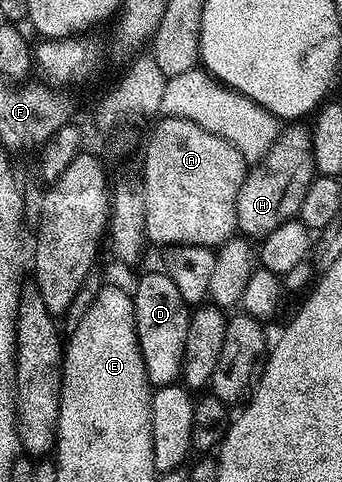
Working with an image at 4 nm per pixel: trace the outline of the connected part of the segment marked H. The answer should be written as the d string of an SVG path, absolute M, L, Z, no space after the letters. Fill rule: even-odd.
M294 122L283 127L278 133L276 142L247 171L244 182L240 186L240 194L236 198L237 231L246 238L261 238L272 234L276 226L295 219L300 210L300 202L304 202L304 194L308 194L308 186L316 175L314 166L313 138L309 127L301 128L301 123Z

